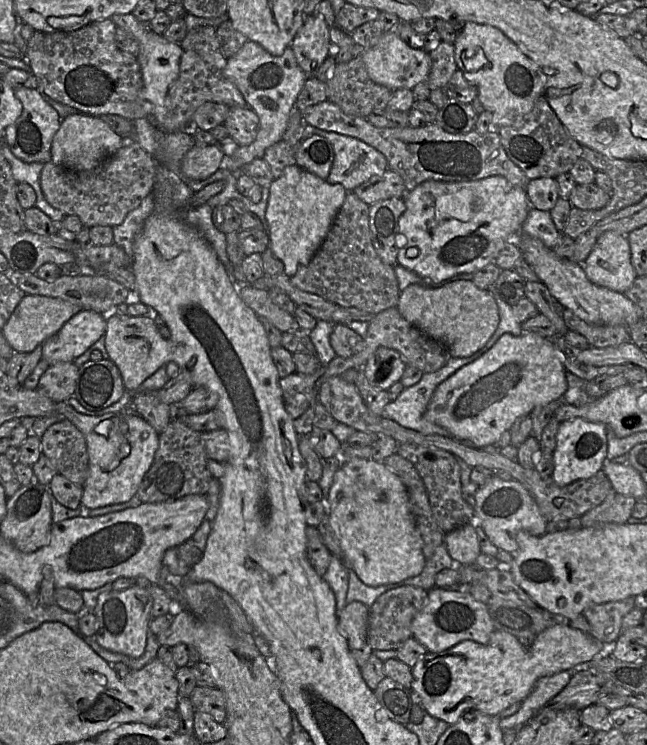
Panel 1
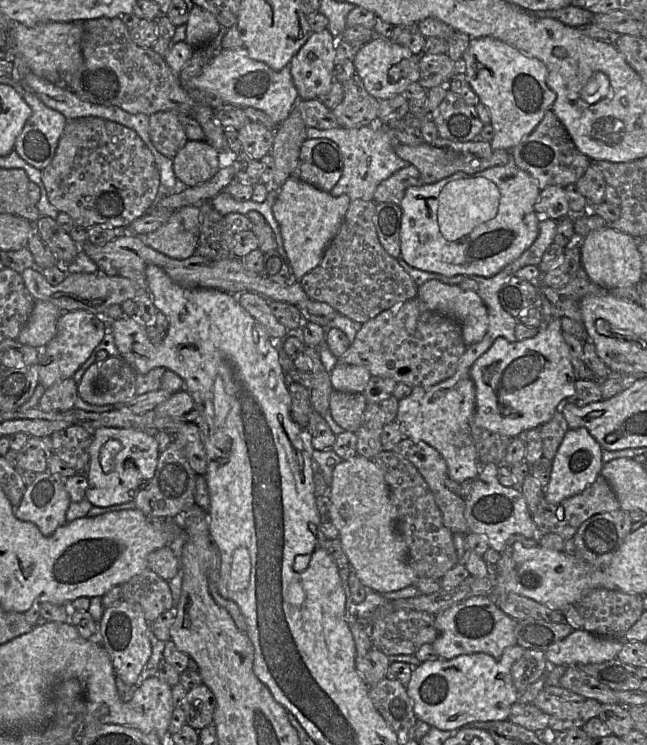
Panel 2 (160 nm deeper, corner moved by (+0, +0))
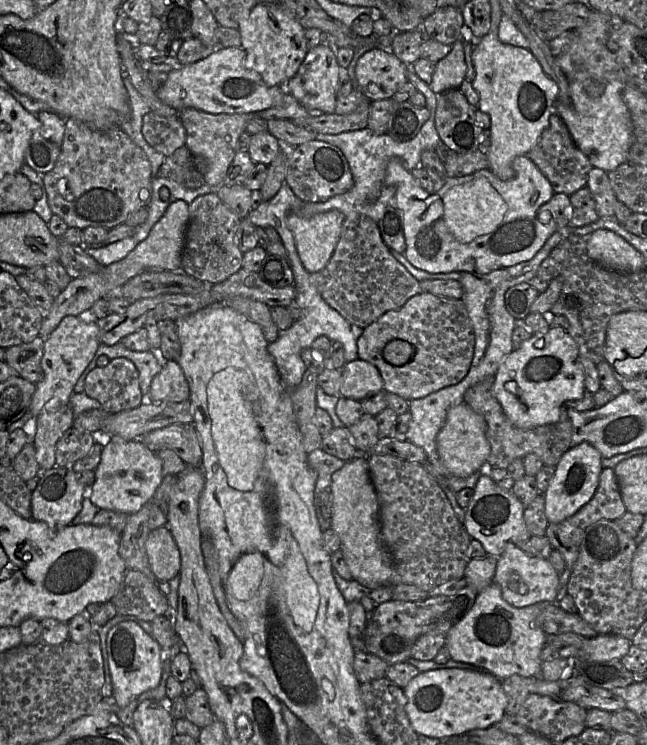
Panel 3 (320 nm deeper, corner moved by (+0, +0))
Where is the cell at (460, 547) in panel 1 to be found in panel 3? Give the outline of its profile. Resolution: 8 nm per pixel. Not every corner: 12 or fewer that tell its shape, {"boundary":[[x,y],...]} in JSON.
{"boundary":[[492,582],[445,635],[451,659],[499,680],[541,677],[546,605],[523,608]]}

